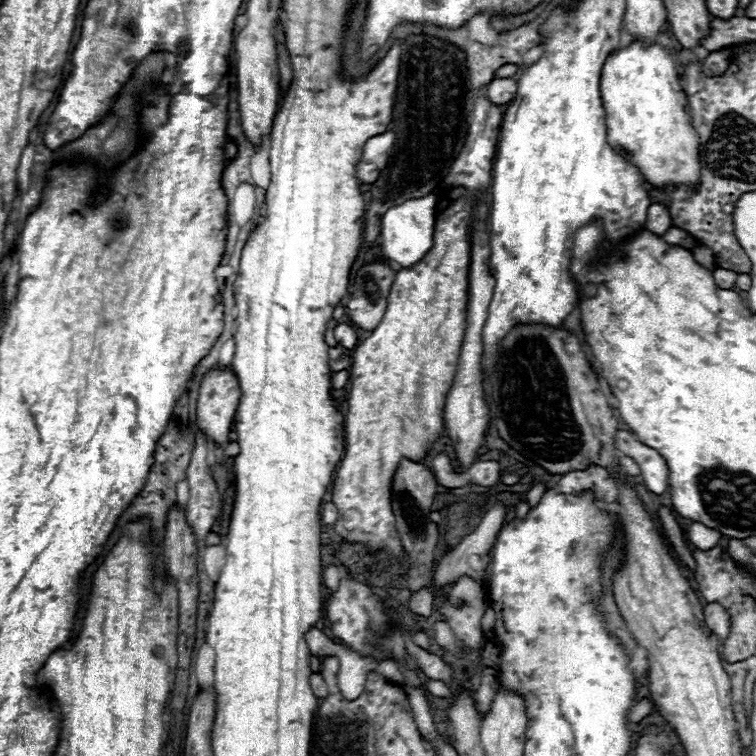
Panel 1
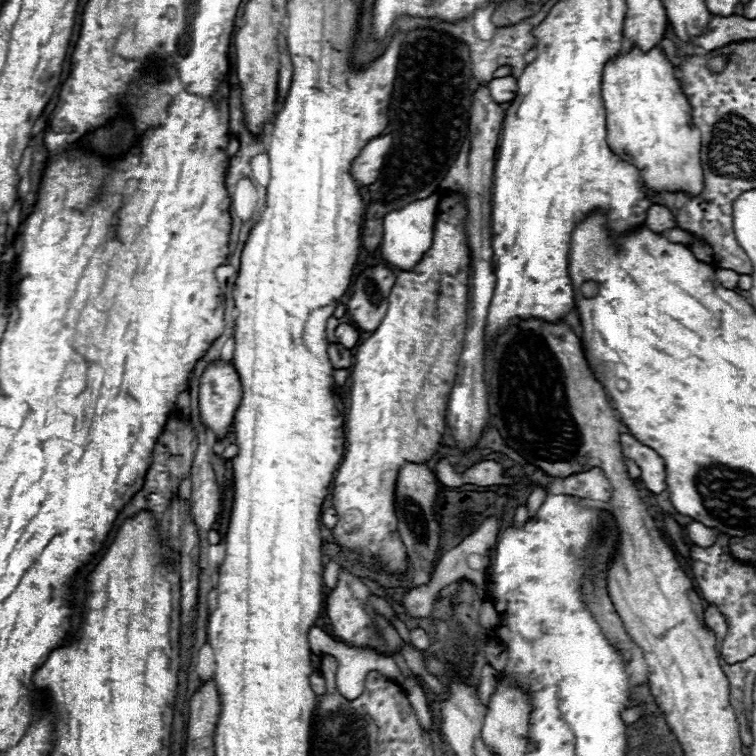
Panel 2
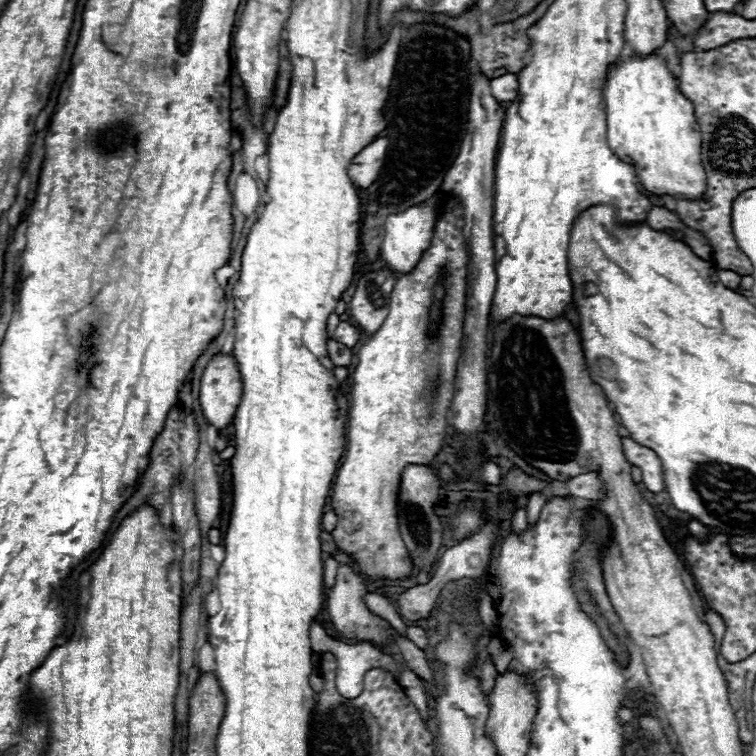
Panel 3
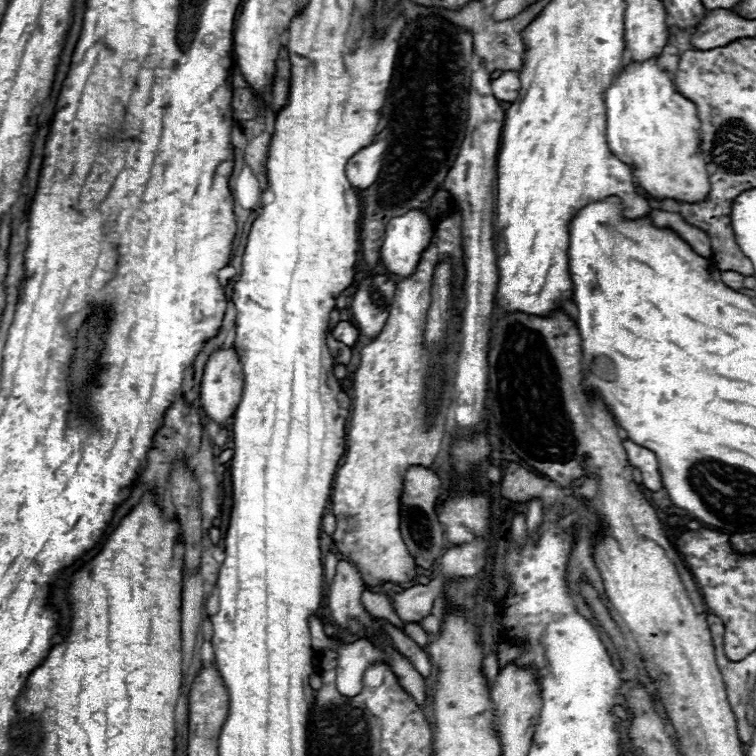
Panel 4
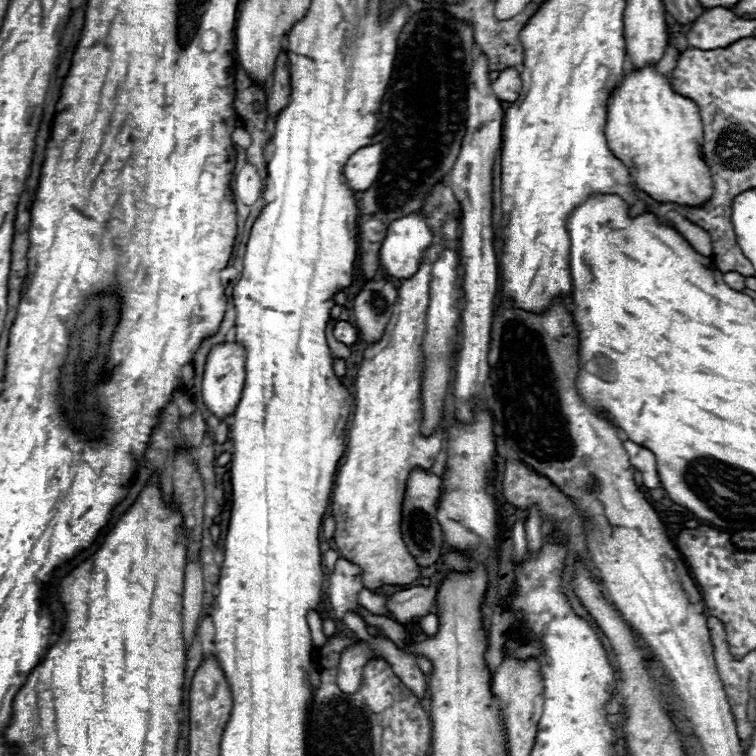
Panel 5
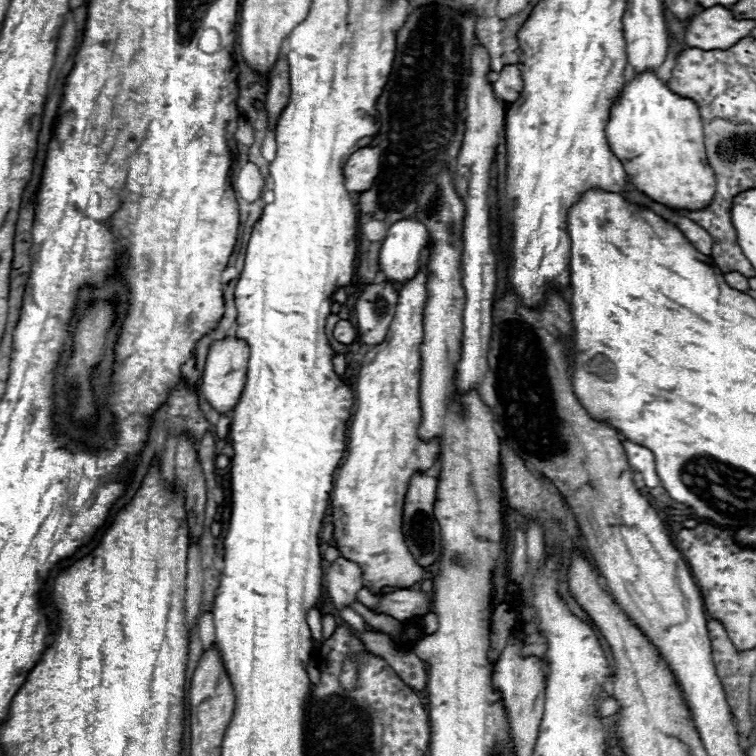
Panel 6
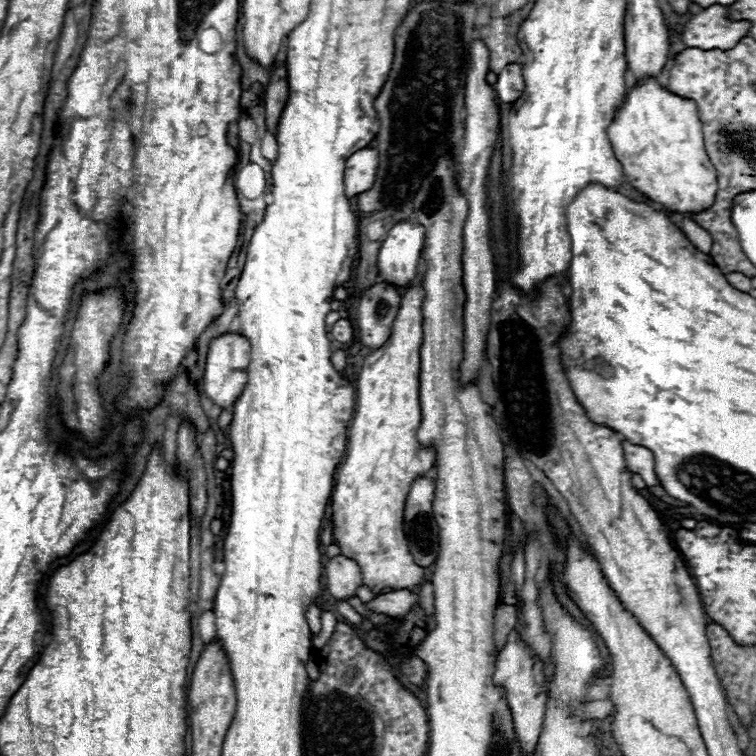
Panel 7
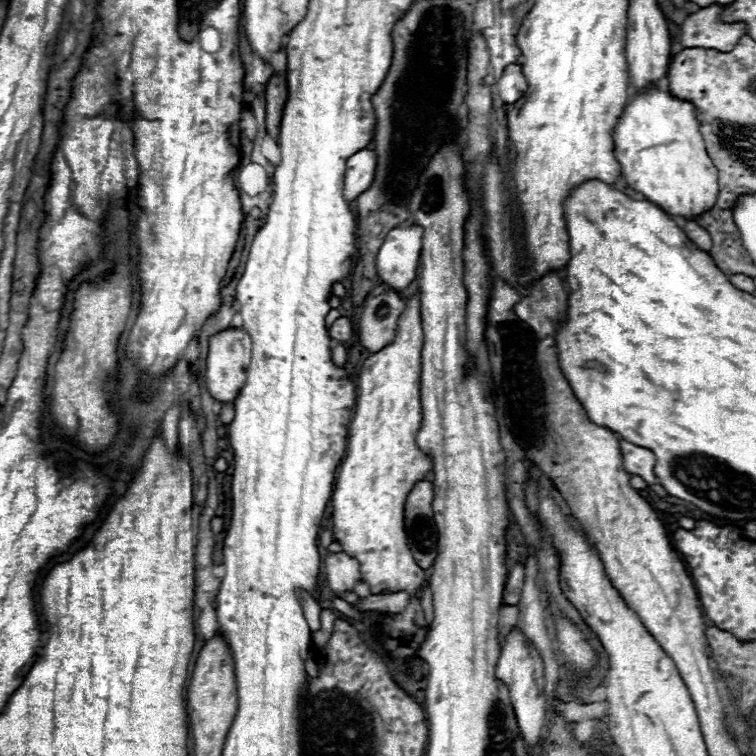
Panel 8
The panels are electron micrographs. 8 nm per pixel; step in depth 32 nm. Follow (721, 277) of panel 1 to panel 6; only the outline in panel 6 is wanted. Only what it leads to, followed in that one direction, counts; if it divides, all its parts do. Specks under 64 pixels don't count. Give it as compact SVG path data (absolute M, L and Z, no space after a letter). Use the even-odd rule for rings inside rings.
M728 272L728 274L724 274L724 280L728 282L728 286L732 286L732 288L736 288L736 290L740 290L740 292L748 290L748 278L742 276L742 274L738 274L738 272Z

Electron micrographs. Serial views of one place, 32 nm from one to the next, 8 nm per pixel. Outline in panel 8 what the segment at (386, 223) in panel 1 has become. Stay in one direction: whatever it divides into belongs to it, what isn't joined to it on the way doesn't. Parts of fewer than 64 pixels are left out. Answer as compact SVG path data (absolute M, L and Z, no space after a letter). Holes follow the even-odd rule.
M396 226L392 228L376 258L376 270L384 284L402 292L416 278L420 250L422 250L422 234L420 226Z

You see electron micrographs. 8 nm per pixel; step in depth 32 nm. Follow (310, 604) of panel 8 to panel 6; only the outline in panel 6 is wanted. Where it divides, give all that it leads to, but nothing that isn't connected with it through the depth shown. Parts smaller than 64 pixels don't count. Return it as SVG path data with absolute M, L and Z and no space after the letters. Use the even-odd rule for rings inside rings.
M312 608L306 616L308 616L306 622L308 622L310 630L312 630L312 638L314 638L316 642L320 642L320 640L322 640L322 616L320 616L320 612L318 612L316 608Z

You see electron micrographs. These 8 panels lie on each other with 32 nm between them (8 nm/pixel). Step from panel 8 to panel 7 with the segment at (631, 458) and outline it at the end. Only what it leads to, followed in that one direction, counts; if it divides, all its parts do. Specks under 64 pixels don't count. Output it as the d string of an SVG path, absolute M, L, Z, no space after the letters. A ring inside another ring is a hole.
M622 442L624 448L624 456L626 456L626 464L632 472L640 474L646 482L646 486L658 486L660 480L654 472L654 454L648 448L638 448L638 444L630 444L630 442Z

